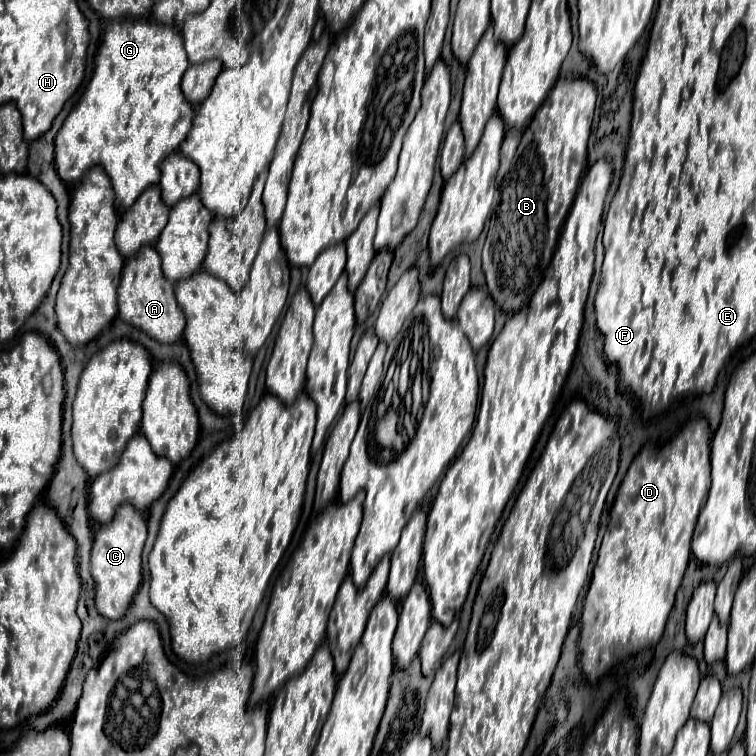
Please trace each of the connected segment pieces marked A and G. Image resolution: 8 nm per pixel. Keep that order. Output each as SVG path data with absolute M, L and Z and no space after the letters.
M144 248L144 252L136 256L136 260L126 260L118 286L118 310L124 322L140 328L156 342L174 344L182 340L182 332L186 328L184 312L176 304L174 284L168 284L168 280L164 280L160 254L154 248Z
M142 18L142 20L114 20L106 26L106 32L104 32L104 42L100 46L100 52L96 56L96 66L94 66L94 74L92 74L92 80L88 82L86 86L86 92L82 96L82 100L78 102L78 106L68 114L64 126L60 128L58 136L56 136L56 170L58 170L58 176L66 182L66 184L76 184L82 180L82 176L94 168L94 166L102 166L102 170L108 174L110 182L112 182L112 188L114 188L114 194L116 194L116 204L120 208L130 208L136 198L150 186L156 186L160 182L160 164L178 150L180 142L188 136L190 128L192 128L192 120L194 120L194 110L192 106L188 104L188 100L184 98L182 90L180 90L180 80L186 72L186 68L190 66L188 62L188 56L186 56L186 50L184 50L184 42L182 42L182 34L176 32L174 28L170 26L164 26L164 24L156 24L152 18Z

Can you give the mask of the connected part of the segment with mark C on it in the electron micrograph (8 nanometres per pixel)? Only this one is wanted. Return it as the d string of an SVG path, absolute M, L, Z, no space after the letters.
M124 508L116 524L104 524L94 532L94 548L90 570L94 578L94 606L100 616L110 620L120 620L126 616L134 594L142 584L142 548L146 542L146 520L140 512Z

